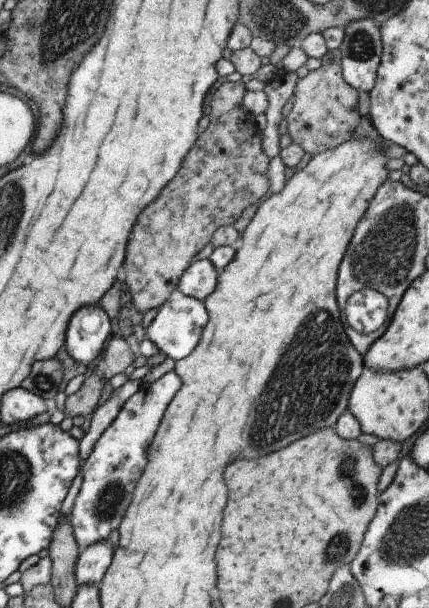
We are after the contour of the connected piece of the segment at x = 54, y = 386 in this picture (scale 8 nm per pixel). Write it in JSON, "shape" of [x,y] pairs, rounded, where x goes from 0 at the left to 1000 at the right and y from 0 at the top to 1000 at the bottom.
{"shape":[[[133,589],[84,594],[47,637],[98,658],[126,655],[140,643],[147,610],[149,604]]]}

